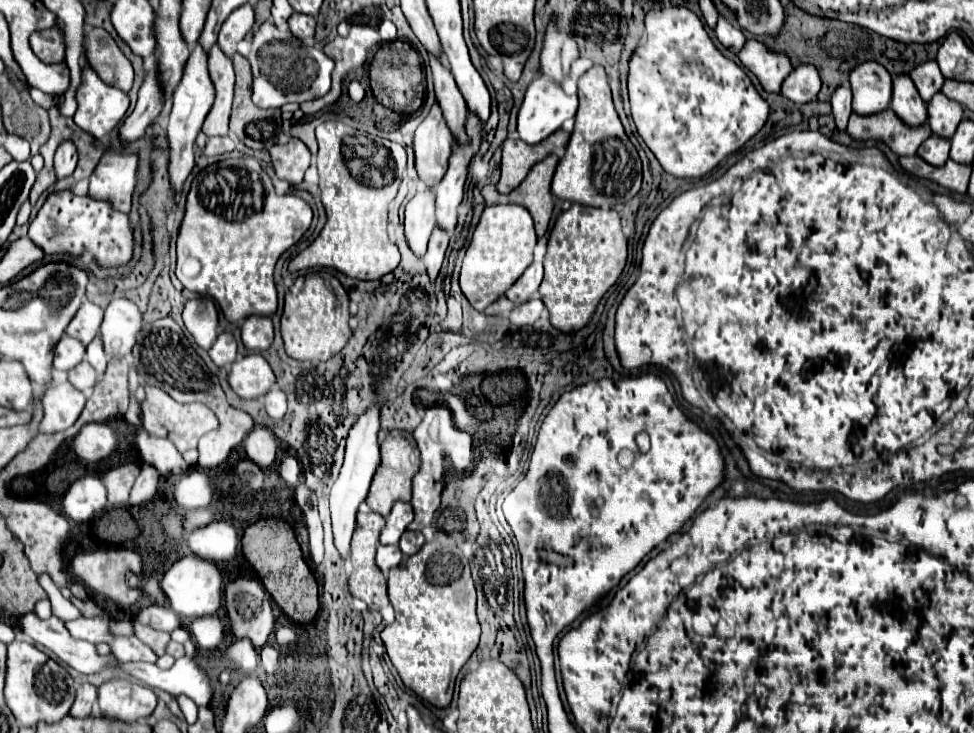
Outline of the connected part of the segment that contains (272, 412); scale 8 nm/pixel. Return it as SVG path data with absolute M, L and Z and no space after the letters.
M278 387L270 389L264 397L264 405L266 405L266 411L272 419L282 419L286 413L286 393Z

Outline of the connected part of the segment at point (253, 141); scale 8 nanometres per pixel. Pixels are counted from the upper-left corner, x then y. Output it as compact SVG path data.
M242 55L232 57L234 71L236 71L236 91L234 91L234 105L232 105L232 115L230 115L230 131L250 149L270 149L282 129L282 119L280 119L280 109L258 109L250 95L252 95L252 73L250 73L250 63Z

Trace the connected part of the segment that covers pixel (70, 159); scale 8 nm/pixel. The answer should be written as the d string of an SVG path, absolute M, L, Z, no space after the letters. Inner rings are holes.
M62 141L56 149L56 157L54 157L54 169L58 179L72 175L74 167L78 163L78 151L74 141Z

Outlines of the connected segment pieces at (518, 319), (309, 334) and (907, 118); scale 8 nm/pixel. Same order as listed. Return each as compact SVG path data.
M536 295L536 297L532 297L530 301L526 301L524 305L514 307L514 311L510 313L510 321L512 321L514 325L532 325L532 323L540 317L542 309L544 309L544 303L542 303L540 297Z
M310 273L294 281L286 291L284 313L282 313L282 339L288 357L296 361L328 361L348 343L352 331L348 325L348 295L342 287L326 287L324 277Z
M908 75L894 77L890 109L898 115L898 119L902 119L902 123L906 123L910 127L926 125L926 105L918 97L918 91L914 89Z

